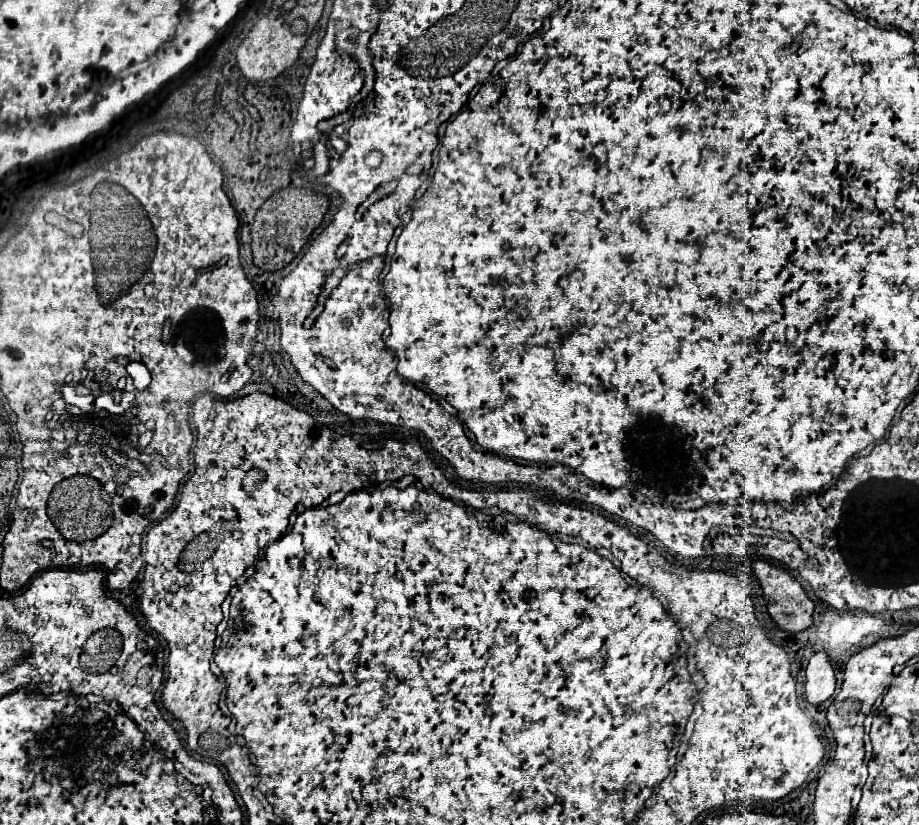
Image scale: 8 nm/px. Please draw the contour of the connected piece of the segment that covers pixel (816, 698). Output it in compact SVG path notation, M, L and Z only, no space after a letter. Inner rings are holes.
M815 653L807 665L807 681L805 695L811 705L819 705L827 701L835 691L835 671L823 653Z

